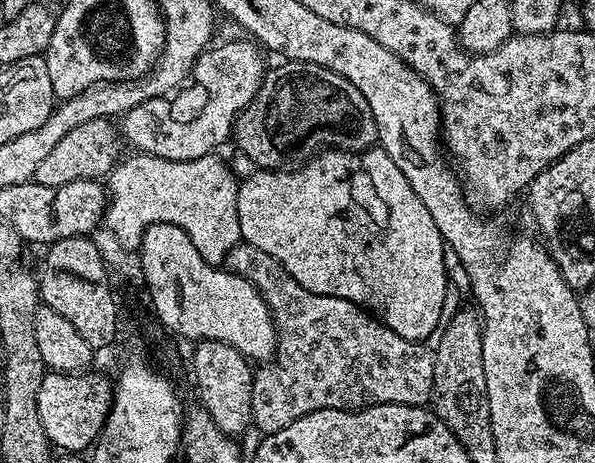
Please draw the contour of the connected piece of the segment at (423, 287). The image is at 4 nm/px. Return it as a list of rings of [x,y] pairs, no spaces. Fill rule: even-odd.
[[[372,147],[362,151],[346,149],[323,151],[298,167],[284,167],[277,170],[259,169],[239,181],[237,219],[241,223],[242,240],[248,245],[265,251],[265,255],[273,255],[273,259],[277,259],[277,263],[281,263],[281,267],[285,267],[285,271],[289,271],[289,275],[293,275],[293,279],[297,283],[301,283],[301,287],[305,287],[317,295],[329,295],[351,301],[354,305],[360,305],[371,316],[379,318],[383,324],[393,331],[397,331],[397,335],[401,335],[401,339],[423,343],[428,340],[426,337],[431,332],[434,334],[440,328],[441,322],[444,320],[443,304],[447,301],[447,261],[443,258],[445,242],[443,236],[437,231],[437,223],[433,223],[433,215],[429,215],[429,211],[425,211],[425,203],[421,203],[421,199],[417,199],[413,187],[409,187],[409,179],[405,179],[405,175],[401,175],[397,163],[393,163],[393,159],[389,159],[389,155],[381,147]]]

